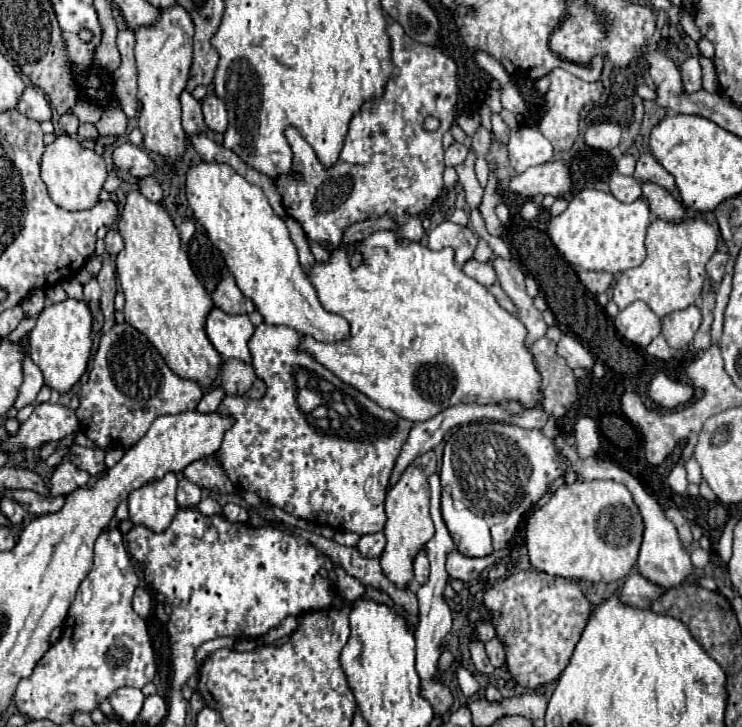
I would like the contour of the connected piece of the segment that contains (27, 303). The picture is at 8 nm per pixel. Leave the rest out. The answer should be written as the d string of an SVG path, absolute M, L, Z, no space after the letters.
M43 289L31 291L31 295L27 295L27 299L23 299L23 303L21 303L25 317L37 317L43 311L45 303L47 303L47 299L45 299L45 291Z

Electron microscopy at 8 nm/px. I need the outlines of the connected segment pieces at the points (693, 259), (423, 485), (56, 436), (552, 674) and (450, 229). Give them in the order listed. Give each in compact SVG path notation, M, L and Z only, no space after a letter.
M685 217L685 219L673 221L673 223L663 221L663 219L653 219L649 229L647 229L645 247L647 247L645 261L635 269L627 269L617 279L617 283L613 287L613 301L617 303L617 307L625 309L633 301L643 299L655 311L655 315L665 317L665 315L669 315L673 311L679 311L679 309L685 309L685 307L693 305L695 299L701 295L701 287L703 287L703 281L707 277L705 265L707 265L709 257L717 249L717 233L715 233L715 229L707 221L703 221L701 217Z
M427 451L407 467L407 471L401 475L399 483L389 489L385 499L385 513L387 523L383 527L383 535L387 539L383 555L379 557L383 575L397 587L407 589L413 581L413 559L415 555L425 547L425 543L433 537L433 521L429 515L429 477L437 471L437 455L433 451Z
M39 403L31 417L19 427L17 437L9 437L1 451L15 453L19 449L37 449L47 441L59 441L65 435L77 433L79 421L71 407L61 403Z
M517 571L487 587L485 605L495 613L497 637L505 645L511 673L527 689L537 689L561 675L591 613L589 601L575 581L539 571Z
M443 221L441 225L429 231L429 249L439 251L451 247L455 251L455 263L459 267L463 267L473 257L477 241L477 235L469 227L451 221Z

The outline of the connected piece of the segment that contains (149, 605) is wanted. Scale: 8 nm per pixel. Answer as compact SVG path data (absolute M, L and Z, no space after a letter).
M137 589L135 591L135 595L133 595L133 609L135 609L135 613L139 615L139 617L143 617L143 619L147 619L149 615L151 615L151 611L153 611L153 601L151 601L151 595L145 591L145 589Z

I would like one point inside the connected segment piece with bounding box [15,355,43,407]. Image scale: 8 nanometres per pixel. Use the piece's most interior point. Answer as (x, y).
(32, 377)

